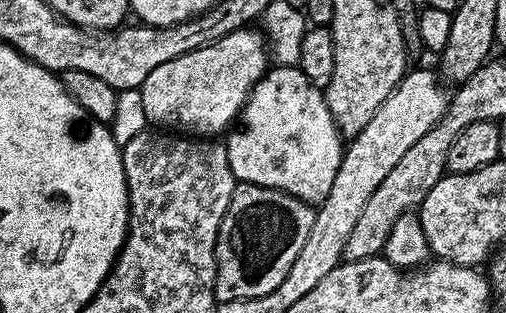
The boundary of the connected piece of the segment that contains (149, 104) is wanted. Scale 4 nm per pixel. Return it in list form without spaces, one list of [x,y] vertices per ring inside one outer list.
[[[249,26],[226,34],[210,46],[190,50],[182,58],[162,62],[140,84],[142,106],[149,125],[192,138],[216,138],[227,133],[239,117],[252,88],[270,67],[270,51],[263,31]]]

